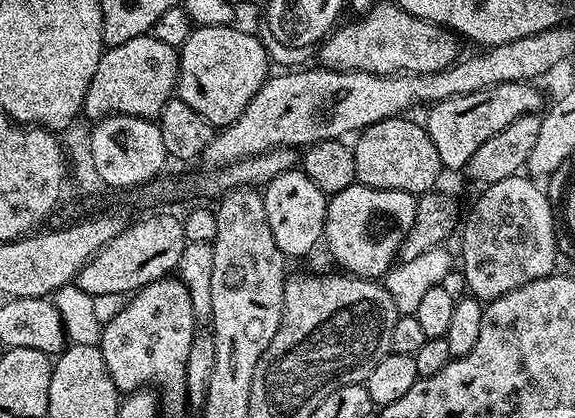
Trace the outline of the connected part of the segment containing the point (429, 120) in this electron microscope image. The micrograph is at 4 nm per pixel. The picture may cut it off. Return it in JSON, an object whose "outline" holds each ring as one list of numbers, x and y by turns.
{"outline":[[507,82,499,86,491,86,487,90,475,90,475,94,459,94,432,105,423,119,423,127,431,142,435,142,435,150,441,159,442,169,464,169,469,163,471,154,491,138,491,134,499,134,514,119,525,113,540,113,541,92,532,83,516,84]]}

